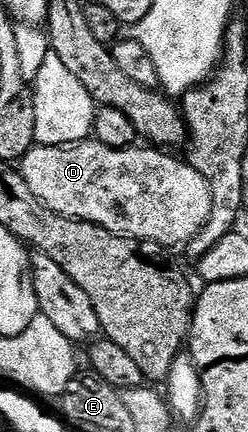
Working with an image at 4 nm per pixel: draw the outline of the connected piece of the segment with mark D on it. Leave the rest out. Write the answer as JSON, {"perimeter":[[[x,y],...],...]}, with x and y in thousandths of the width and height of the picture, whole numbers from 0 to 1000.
{"perimeter":[[[387,319],[266,340],[137,338],[77,373],[77,396],[125,435],[125,449],[141,449],[141,458],[157,458],[157,468],[173,468],[222,495],[403,519],[415,532],[448,542],[625,565],[653,576],[698,574],[710,565],[758,567],[762,558],[794,549],[802,532],[819,532],[835,505],[851,505],[851,435],[819,407],[742,368],[710,370],[677,350],[613,338],[552,340],[440,343]]]}

